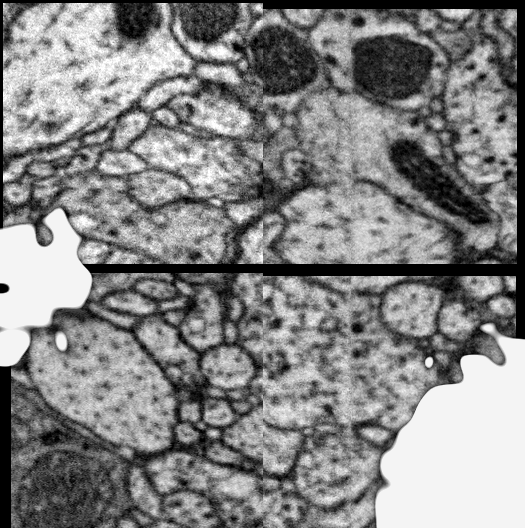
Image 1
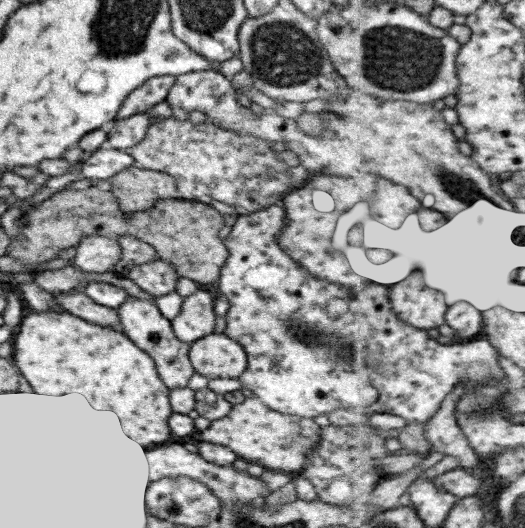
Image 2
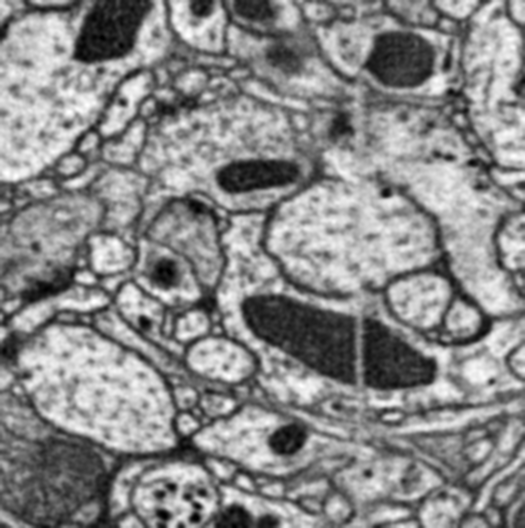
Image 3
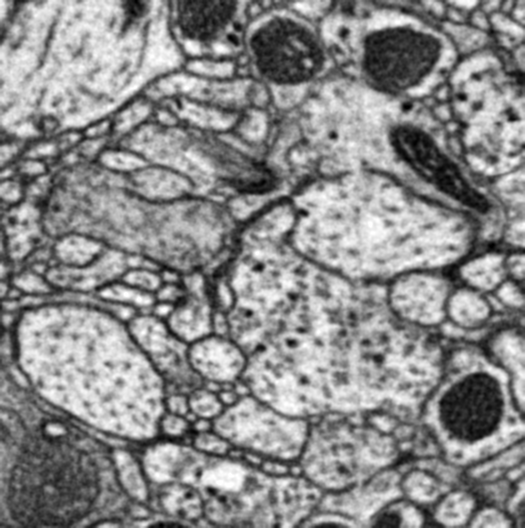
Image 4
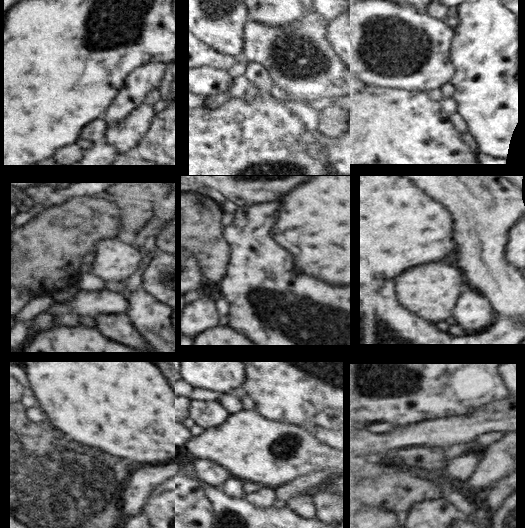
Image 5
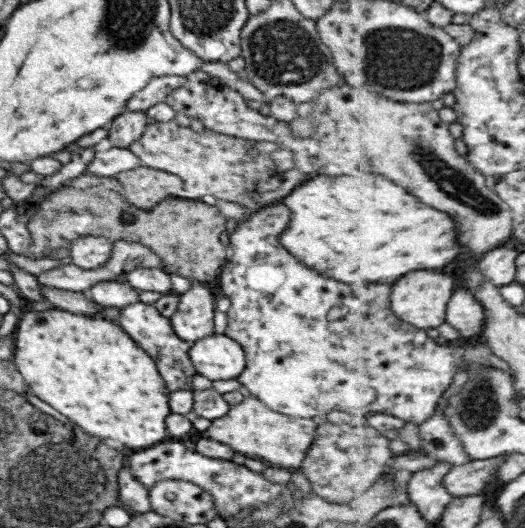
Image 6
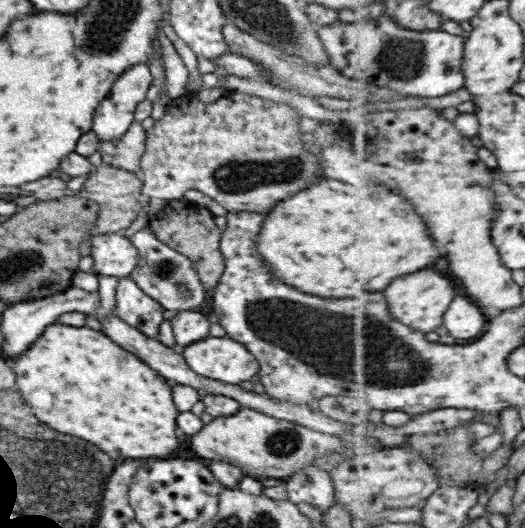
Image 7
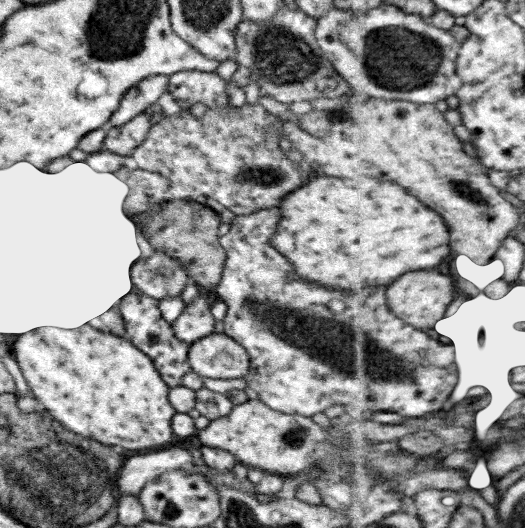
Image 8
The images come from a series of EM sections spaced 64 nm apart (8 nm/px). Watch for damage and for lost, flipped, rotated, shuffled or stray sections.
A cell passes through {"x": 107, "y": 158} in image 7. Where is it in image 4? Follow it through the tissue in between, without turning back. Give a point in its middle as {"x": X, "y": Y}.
{"x": 124, "y": 122}

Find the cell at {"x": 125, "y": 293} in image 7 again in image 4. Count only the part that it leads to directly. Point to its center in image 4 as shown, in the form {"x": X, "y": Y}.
{"x": 170, "y": 356}

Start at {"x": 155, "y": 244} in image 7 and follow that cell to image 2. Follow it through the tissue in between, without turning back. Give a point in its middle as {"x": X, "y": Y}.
{"x": 158, "y": 278}

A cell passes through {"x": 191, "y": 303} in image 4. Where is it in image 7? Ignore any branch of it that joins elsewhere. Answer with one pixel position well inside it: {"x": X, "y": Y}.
{"x": 189, "y": 327}

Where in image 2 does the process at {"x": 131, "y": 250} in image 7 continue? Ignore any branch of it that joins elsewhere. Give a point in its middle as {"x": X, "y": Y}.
{"x": 99, "y": 254}

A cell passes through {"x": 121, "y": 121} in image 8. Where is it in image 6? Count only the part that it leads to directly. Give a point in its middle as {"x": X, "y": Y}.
{"x": 159, "y": 89}

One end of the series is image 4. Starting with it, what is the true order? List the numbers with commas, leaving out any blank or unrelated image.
4, 1, 6, 2, 8, 5, 3, 7

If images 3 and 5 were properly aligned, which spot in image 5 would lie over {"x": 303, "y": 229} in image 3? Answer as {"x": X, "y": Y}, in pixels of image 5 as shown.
{"x": 308, "y": 222}

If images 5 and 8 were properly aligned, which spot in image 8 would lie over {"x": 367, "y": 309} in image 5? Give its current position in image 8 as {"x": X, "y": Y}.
{"x": 357, "y": 317}

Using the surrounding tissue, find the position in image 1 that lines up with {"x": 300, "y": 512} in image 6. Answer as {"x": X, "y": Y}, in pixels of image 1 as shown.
{"x": 291, "y": 523}

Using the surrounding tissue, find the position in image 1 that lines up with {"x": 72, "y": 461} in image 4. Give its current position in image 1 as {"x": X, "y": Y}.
{"x": 83, "y": 470}

